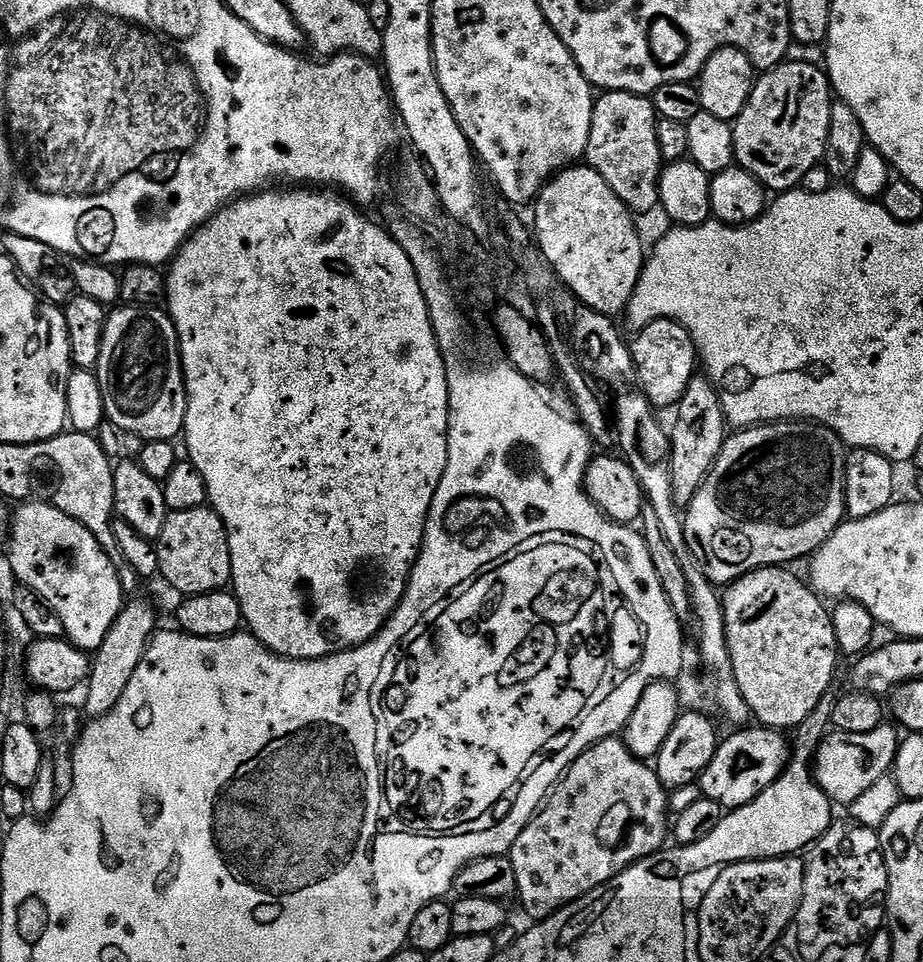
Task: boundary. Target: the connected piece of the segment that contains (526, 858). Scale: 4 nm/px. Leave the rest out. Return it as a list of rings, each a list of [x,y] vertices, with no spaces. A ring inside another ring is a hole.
[[[619,735],[607,736],[606,739],[599,740],[596,744],[591,744],[568,767],[568,771],[560,777],[559,784],[552,789],[540,811],[532,817],[532,821],[526,826],[526,830],[522,830],[522,834],[518,834],[518,842],[514,842],[512,847],[510,859],[514,866],[514,878],[516,879],[515,895],[520,896],[520,904],[524,907],[525,914],[533,916],[531,919],[536,922],[545,920],[547,916],[554,915],[558,910],[562,910],[568,904],[574,903],[578,898],[590,894],[590,890],[610,882],[618,874],[622,874],[640,860],[644,860],[646,857],[653,856],[656,852],[661,851],[665,847],[664,839],[667,841],[670,836],[669,795],[669,789],[665,788],[658,778],[655,767],[649,766],[645,761],[636,759],[636,755],[625,746],[623,739]]]

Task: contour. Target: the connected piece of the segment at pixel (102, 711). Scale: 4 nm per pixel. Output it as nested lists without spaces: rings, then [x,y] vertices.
[[[144,600],[125,603],[120,617],[110,626],[110,634],[106,634],[106,642],[102,642],[100,649],[90,660],[90,671],[86,681],[88,693],[84,696],[84,708],[89,717],[107,716],[118,706],[122,694],[126,694],[126,686],[130,686],[130,678],[134,678],[134,670],[138,670],[138,662],[146,654],[152,637],[156,635],[156,612]]]

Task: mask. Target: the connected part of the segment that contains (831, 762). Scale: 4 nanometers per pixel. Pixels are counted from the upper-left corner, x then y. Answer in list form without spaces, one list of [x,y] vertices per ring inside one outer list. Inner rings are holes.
[[[888,722],[870,730],[870,734],[833,731],[825,735],[817,744],[814,753],[814,775],[817,786],[828,795],[833,805],[852,805],[858,798],[862,798],[862,794],[866,794],[866,790],[870,790],[870,786],[874,786],[874,782],[885,779],[891,773],[892,765],[896,763],[901,739],[901,733]]]

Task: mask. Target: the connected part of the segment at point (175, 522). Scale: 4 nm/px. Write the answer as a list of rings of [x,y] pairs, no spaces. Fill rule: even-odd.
[[[211,506],[169,512],[160,539],[155,541],[159,575],[181,597],[201,596],[227,589],[232,583],[232,559],[228,531],[222,518]]]

